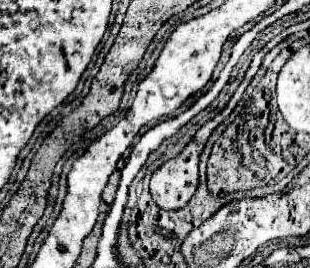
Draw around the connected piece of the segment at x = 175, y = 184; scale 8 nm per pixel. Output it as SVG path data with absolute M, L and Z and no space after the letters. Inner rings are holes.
M278 36L278 38L274 38L268 46L264 46L254 58L252 58L252 64L250 64L250 68L248 68L248 72L246 72L246 78L244 78L244 82L240 84L240 88L236 90L236 94L232 96L232 100L228 102L228 106L226 106L226 110L224 112L220 112L212 122L206 122L198 132L196 132L196 136L192 138L192 142L184 148L184 152L182 154L178 154L176 158L172 158L172 160L168 160L166 164L162 164L154 174L152 174L152 180L150 180L150 194L152 194L152 198L154 198L154 202L160 206L160 208L166 208L166 210L176 210L176 208L182 208L182 206L186 206L188 204L188 200L194 196L194 192L196 192L196 188L198 188L198 162L200 162L200 154L202 154L202 150L204 150L204 146L206 146L206 142L208 142L208 138L210 138L210 134L214 132L214 128L216 126L220 126L228 116L230 116L230 112L236 108L236 104L240 102L240 98L242 98L242 92L246 90L246 86L248 86L248 82L256 76L256 72L260 70L260 66L262 66L262 62L264 62L264 56L280 42L280 40L284 40L284 36Z

